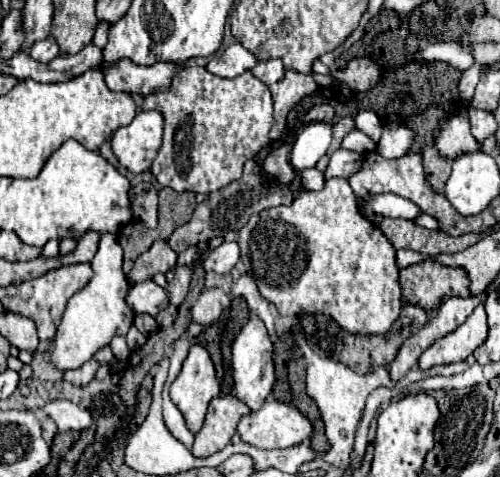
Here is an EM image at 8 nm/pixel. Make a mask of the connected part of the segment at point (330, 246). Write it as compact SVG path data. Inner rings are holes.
M331 178L321 192L301 192L289 206L275 206L253 216L241 230L239 240L241 262L255 280L263 298L273 302L279 314L329 314L343 330L351 334L385 334L399 318L403 302L399 288L399 268L395 248L357 208L347 178Z

